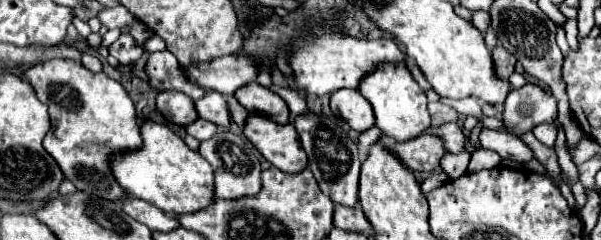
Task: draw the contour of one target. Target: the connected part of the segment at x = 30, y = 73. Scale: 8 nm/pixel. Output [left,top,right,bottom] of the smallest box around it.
[25,58,143,202]

